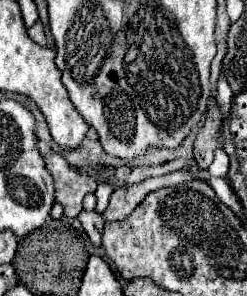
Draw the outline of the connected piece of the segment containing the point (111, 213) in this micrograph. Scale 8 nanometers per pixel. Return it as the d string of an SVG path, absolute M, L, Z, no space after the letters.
M171 172L165 176L157 176L157 178L147 178L139 184L131 184L131 186L121 186L117 190L113 190L111 200L109 200L109 208L105 210L105 220L115 222L115 220L125 220L139 204L141 200L157 190L157 188L167 188L167 186L181 186L185 182L197 180L199 176L191 174L191 172Z

